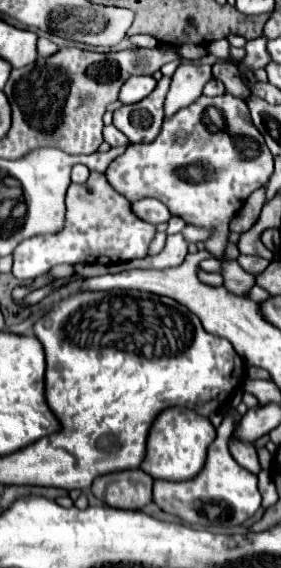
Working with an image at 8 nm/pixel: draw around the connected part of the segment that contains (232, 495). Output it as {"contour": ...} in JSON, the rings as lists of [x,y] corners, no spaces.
{"contour":[[[225,418],[221,426],[217,428],[217,438],[207,450],[207,460],[201,470],[191,480],[185,482],[167,482],[167,480],[155,480],[153,484],[153,502],[167,514],[175,514],[181,520],[195,524],[195,526],[239,526],[247,518],[251,518],[259,506],[261,506],[261,494],[257,490],[257,476],[249,470],[243,470],[233,456],[229,454],[227,440],[233,432],[233,420]]]}

